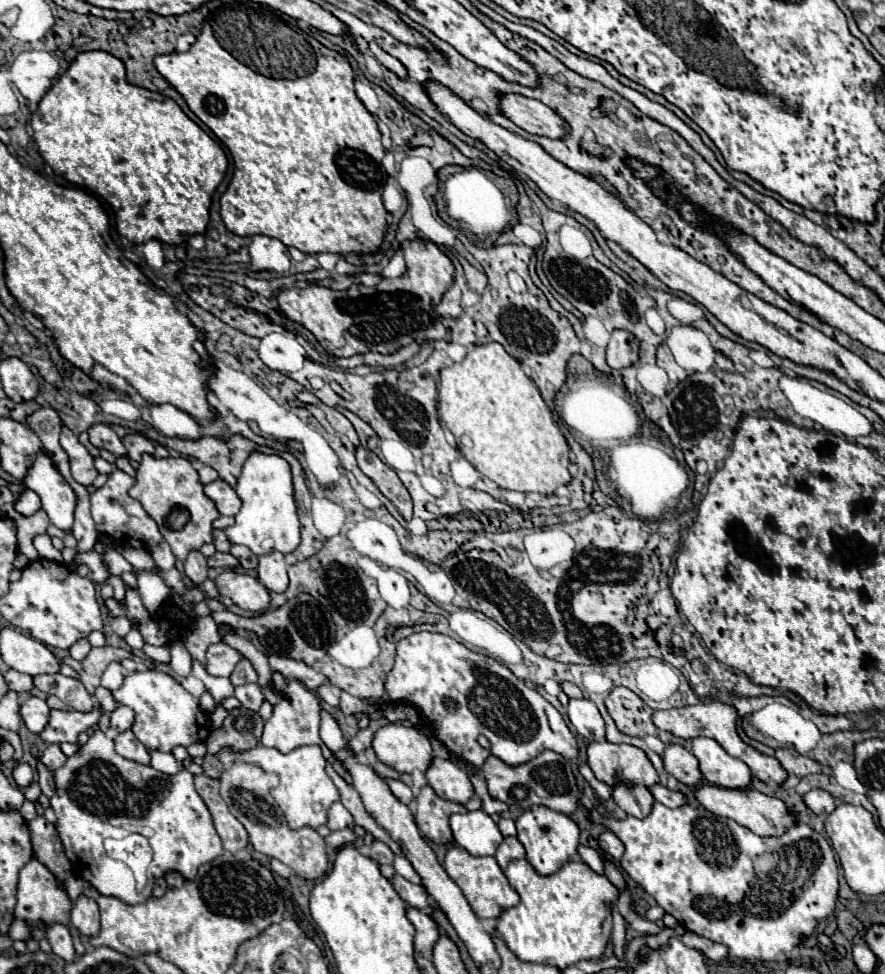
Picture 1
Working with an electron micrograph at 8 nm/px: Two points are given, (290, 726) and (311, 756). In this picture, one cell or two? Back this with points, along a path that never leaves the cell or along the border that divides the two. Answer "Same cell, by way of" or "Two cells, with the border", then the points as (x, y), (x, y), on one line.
Two cells, with the border (273, 749), (277, 749), (279, 753), (287, 754), (293, 751), (293, 749), (297, 749), (297, 747), (303, 747), (303, 745), (319, 745), (326, 760)

